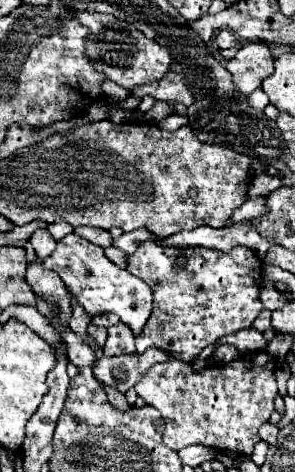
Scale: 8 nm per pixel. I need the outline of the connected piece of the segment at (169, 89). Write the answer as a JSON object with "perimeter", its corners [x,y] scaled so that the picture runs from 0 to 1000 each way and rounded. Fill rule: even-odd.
{"perimeter":[[[569,150],[542,172],[529,176],[502,176],[502,180],[475,180],[454,189],[461,206],[481,201],[508,201],[536,214],[583,214],[583,218],[617,218],[637,227],[637,218],[651,218],[651,197],[637,189],[637,180],[624,176],[624,159],[597,155],[597,150]]]}

